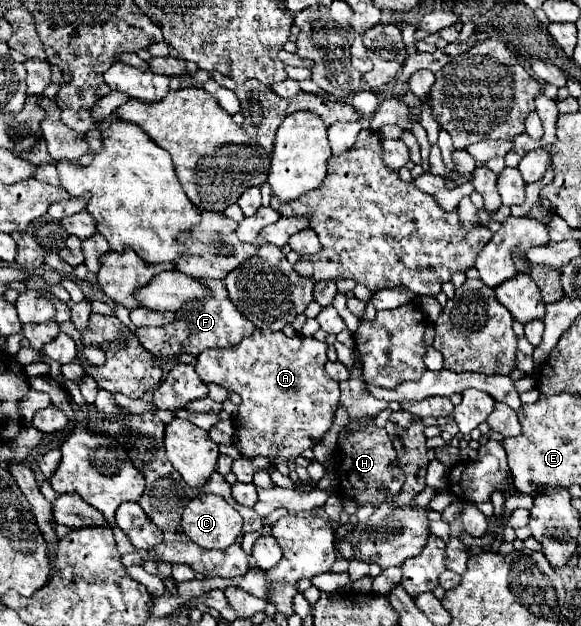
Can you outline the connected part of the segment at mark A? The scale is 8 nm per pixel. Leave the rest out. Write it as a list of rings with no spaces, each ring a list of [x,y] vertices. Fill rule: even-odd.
[[[256,329],[250,337],[244,337],[238,345],[228,349],[206,349],[198,355],[196,373],[204,383],[216,383],[224,389],[230,389],[242,397],[240,413],[236,417],[236,433],[238,433],[238,449],[246,457],[264,455],[270,463],[288,463],[296,459],[302,451],[312,449],[322,435],[330,429],[334,413],[338,409],[340,389],[334,379],[324,371],[328,345],[316,341],[312,337],[286,337],[282,331],[260,331]]]

